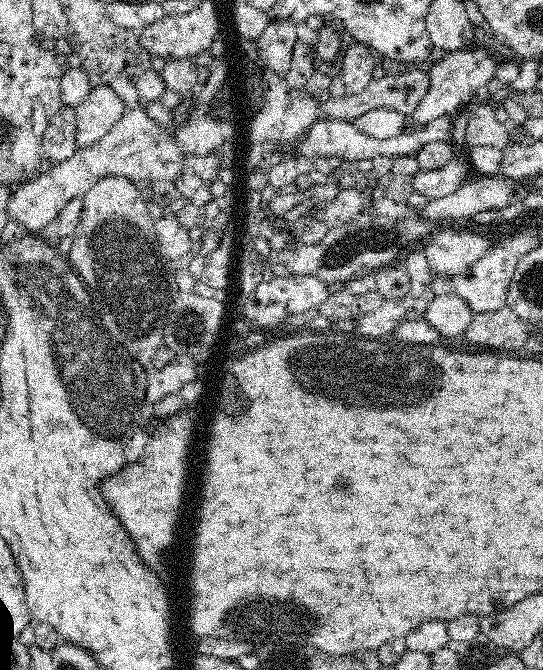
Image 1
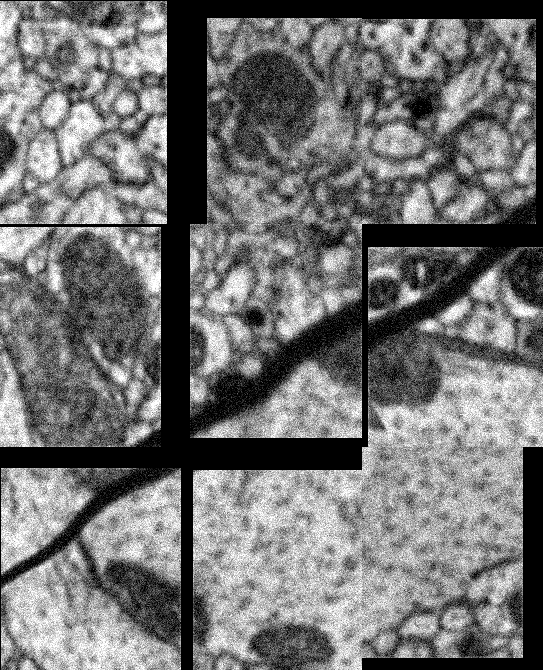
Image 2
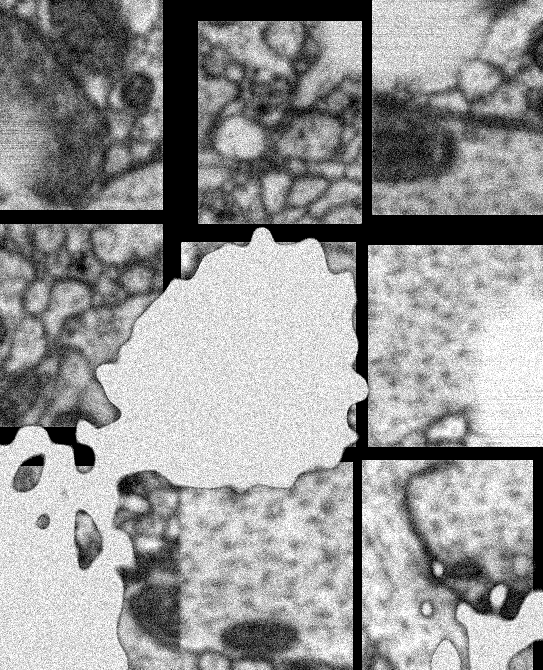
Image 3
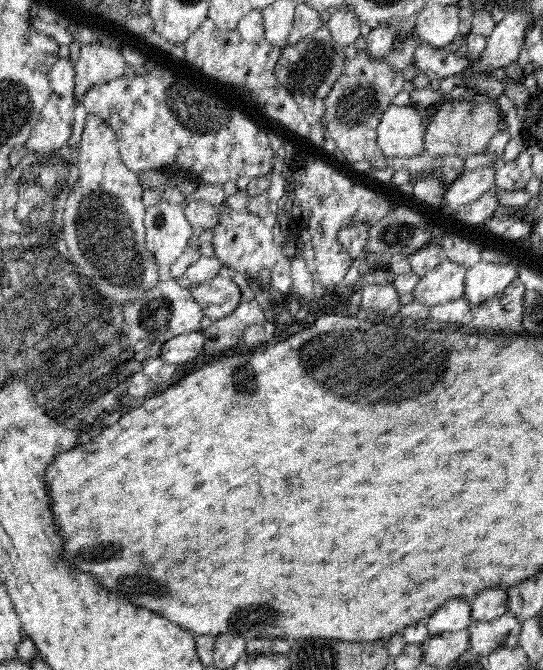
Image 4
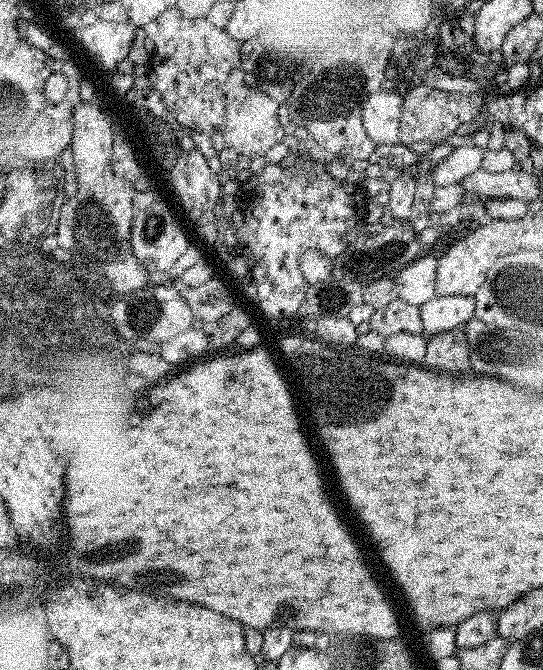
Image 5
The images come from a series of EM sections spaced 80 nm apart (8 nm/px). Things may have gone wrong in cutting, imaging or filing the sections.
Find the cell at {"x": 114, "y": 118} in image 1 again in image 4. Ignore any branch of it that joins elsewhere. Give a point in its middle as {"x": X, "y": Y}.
{"x": 96, "y": 67}

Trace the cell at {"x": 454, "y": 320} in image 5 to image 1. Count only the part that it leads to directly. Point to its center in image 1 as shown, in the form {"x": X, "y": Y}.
{"x": 449, "y": 314}

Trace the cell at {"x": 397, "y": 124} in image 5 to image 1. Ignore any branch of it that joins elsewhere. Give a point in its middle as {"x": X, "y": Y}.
{"x": 383, "y": 124}

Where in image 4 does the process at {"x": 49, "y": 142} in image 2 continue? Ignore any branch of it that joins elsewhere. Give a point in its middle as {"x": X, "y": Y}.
{"x": 55, "y": 128}

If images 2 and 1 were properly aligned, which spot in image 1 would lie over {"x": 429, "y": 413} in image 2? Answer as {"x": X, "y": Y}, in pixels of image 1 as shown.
{"x": 426, "y": 414}

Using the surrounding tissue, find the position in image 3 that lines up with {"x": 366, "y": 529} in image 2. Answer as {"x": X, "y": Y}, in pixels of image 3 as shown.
{"x": 393, "y": 338}

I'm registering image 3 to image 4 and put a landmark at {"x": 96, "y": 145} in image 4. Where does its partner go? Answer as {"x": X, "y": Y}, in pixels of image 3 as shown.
{"x": 69, "y": 367}

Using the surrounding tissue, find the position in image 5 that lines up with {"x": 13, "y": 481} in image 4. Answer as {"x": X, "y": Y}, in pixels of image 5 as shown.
{"x": 41, "y": 480}

